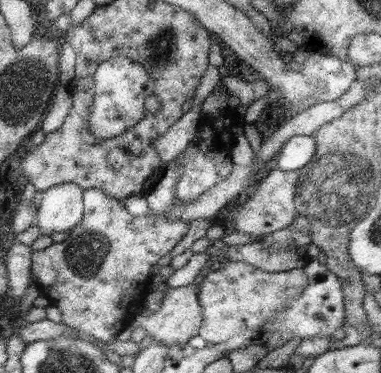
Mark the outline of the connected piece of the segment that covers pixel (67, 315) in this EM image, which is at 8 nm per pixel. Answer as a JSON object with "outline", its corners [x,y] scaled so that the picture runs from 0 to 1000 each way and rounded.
{"outline":[[[234,504],[218,512],[218,582],[210,598],[176,622],[176,641],[160,651],[139,649],[108,673],[81,678],[73,713],[97,753],[105,791],[157,834],[160,866],[273,920],[299,912],[310,890],[328,882],[365,839],[394,780],[388,753],[402,748],[399,713],[462,660],[493,614],[493,595],[404,579],[341,579],[318,539],[278,525],[255,504]]]}

